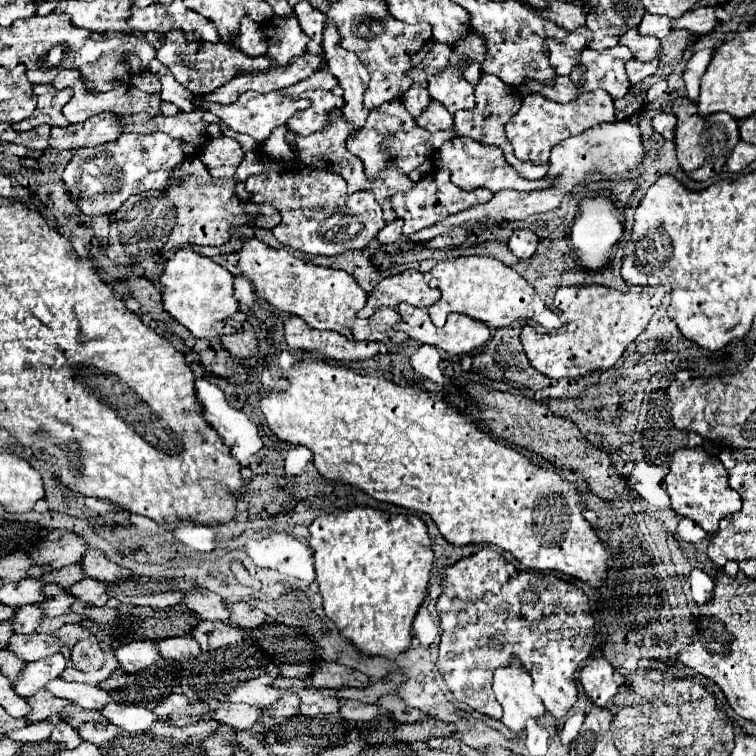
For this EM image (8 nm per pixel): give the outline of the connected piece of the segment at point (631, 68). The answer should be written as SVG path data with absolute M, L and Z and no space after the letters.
M631 59L625 67L627 67L629 81L631 81L631 83L639 83L639 81L643 81L645 77L649 77L649 75L653 75L653 73L657 71L657 59L645 61L645 63L641 63L641 61L637 61L637 59Z

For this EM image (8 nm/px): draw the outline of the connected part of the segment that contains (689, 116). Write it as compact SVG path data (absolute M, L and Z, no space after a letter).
M677 97L673 101L673 113L677 117L675 125L675 145L677 145L677 159L683 171L695 181L707 181L709 177L717 175L725 165L729 153L739 141L739 127L737 119L729 117L729 113L713 113L709 117L701 117L695 103L687 97Z

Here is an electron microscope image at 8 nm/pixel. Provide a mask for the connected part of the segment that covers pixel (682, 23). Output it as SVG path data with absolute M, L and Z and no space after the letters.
M699 7L699 9L691 9L689 13L685 13L679 19L671 21L671 29L687 29L695 35L705 35L711 33L717 25L717 17L715 17L715 7Z

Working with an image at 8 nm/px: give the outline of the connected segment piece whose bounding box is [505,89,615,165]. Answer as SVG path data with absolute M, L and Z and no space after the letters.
M603 89L583 93L581 97L577 97L577 101L571 101L565 105L553 103L545 99L541 93L533 93L523 97L521 109L517 111L517 115L509 119L509 123L505 125L505 131L517 159L531 161L535 165L547 165L549 151L553 145L557 145L559 141L567 137L581 135L583 131L607 121L615 121L615 109L613 109L613 99Z

